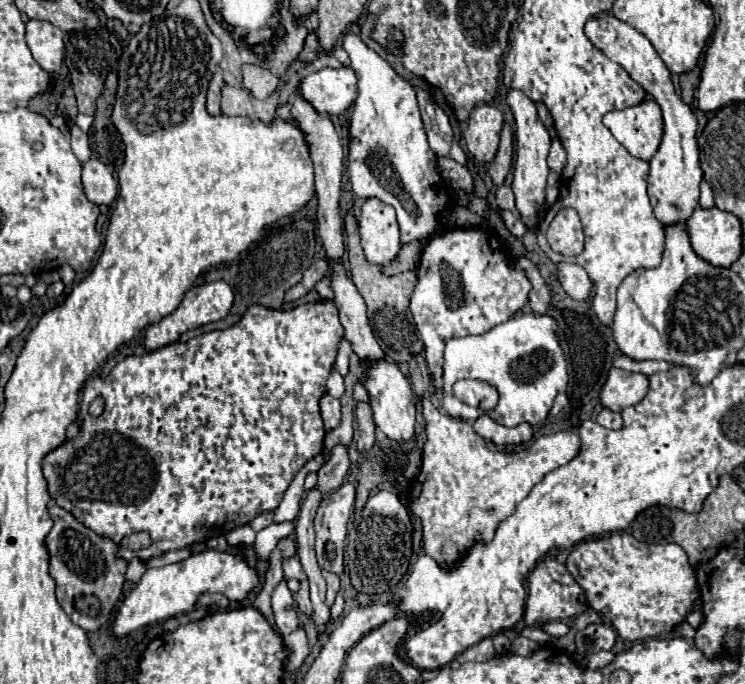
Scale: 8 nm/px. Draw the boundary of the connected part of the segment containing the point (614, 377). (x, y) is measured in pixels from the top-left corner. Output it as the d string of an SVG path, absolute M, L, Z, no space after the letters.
M612 369L608 373L608 381L600 391L600 401L608 409L622 411L624 407L636 405L644 399L648 391L648 375L642 373L628 373L624 369Z

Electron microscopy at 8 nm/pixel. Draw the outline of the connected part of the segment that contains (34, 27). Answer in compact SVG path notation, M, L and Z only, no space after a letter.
M30 19L26 23L26 43L38 65L50 73L52 79L60 75L64 59L62 31L48 21Z

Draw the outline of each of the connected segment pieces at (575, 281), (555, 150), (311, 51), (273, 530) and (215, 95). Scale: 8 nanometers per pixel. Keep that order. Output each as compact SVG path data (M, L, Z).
M560 263L558 279L560 279L564 291L576 301L584 301L592 295L594 285L592 285L590 277L586 275L586 271L576 263Z
M554 139L552 141L552 147L550 147L550 155L548 155L548 166L550 170L561 173L564 165L566 165L566 160L566 151L564 151L562 143L558 139Z
M310 31L310 33L306 35L304 47L302 47L298 59L300 59L300 61L312 63L316 57L318 57L318 37L316 37L316 31Z
M292 521L272 523L272 525L264 527L264 529L256 535L256 543L254 543L256 555L258 555L260 559L268 559L270 551L276 547L276 543L278 543L282 537L288 537L292 531L294 531L294 523L292 523Z
M214 73L212 81L210 81L210 87L208 87L208 113L210 115L221 114L221 89L224 85L222 81L222 73Z

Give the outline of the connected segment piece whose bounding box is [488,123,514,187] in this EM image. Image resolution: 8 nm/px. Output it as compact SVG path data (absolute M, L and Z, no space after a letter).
M504 123L502 129L502 137L500 137L500 149L494 157L494 161L488 167L488 173L494 181L494 185L502 185L504 177L508 175L510 167L512 167L512 157L514 157L514 145L512 145L512 127L508 123Z

